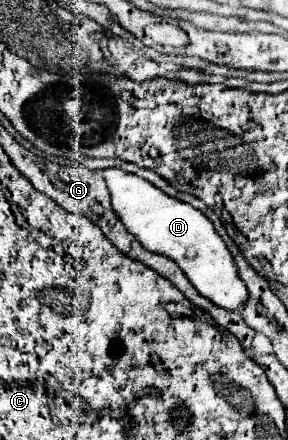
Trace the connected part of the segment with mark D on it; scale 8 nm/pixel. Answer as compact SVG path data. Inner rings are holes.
M105 169L103 175L111 191L111 203L117 217L147 251L173 259L199 295L209 299L213 305L227 311L237 311L247 303L249 291L239 277L231 251L215 231L213 223L199 209L165 195L149 181L125 173L123 169Z

